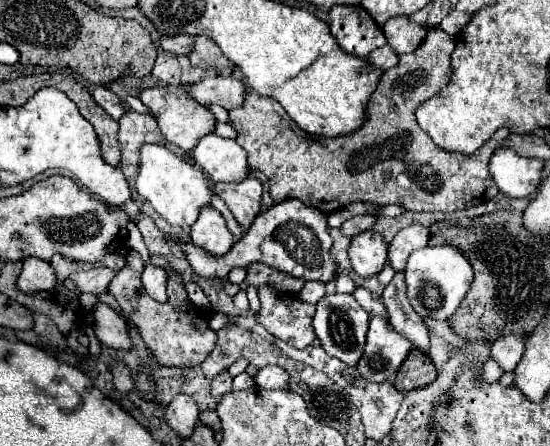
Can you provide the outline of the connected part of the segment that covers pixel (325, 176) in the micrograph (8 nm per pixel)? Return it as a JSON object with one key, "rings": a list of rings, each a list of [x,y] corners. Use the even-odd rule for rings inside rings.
{"rings":[[[430,28],[428,34],[426,34],[426,38],[424,38],[424,42],[422,42],[414,52],[402,54],[402,56],[400,56],[400,64],[398,64],[396,68],[390,68],[390,70],[384,72],[384,76],[382,76],[376,92],[372,94],[372,98],[370,98],[370,102],[368,102],[368,112],[366,112],[366,114],[368,114],[368,120],[366,120],[364,128],[360,128],[360,130],[356,130],[356,132],[352,132],[352,134],[348,134],[348,136],[342,136],[342,138],[322,138],[322,140],[320,140],[318,136],[310,136],[310,134],[302,132],[302,130],[290,120],[288,112],[286,112],[274,98],[266,98],[266,96],[260,96],[260,94],[256,94],[256,92],[248,92],[248,96],[246,96],[246,100],[244,100],[244,106],[230,110],[230,120],[232,120],[230,124],[238,130],[238,144],[240,144],[240,146],[246,150],[246,154],[248,154],[248,166],[250,166],[250,170],[260,170],[260,172],[266,174],[266,178],[268,178],[268,182],[270,182],[270,194],[272,194],[274,202],[282,202],[282,200],[288,200],[288,198],[298,198],[300,202],[304,202],[304,204],[308,204],[308,206],[314,206],[314,208],[318,208],[318,210],[324,212],[324,214],[336,212],[336,210],[340,210],[342,206],[346,206],[346,204],[350,204],[350,202],[356,202],[356,200],[374,202],[374,204],[382,204],[382,206],[398,204],[398,206],[402,206],[404,210],[412,210],[412,212],[454,212],[454,210],[462,210],[462,208],[468,208],[468,206],[472,206],[472,204],[478,204],[478,202],[482,202],[482,200],[494,198],[494,196],[498,194],[498,188],[496,188],[496,184],[494,184],[494,180],[492,180],[492,176],[490,176],[490,172],[488,172],[488,160],[490,160],[492,152],[508,138],[508,134],[510,134],[508,128],[498,128],[498,132],[494,132],[492,138],[490,138],[484,146],[480,146],[472,156],[460,156],[460,152],[458,152],[458,154],[452,154],[452,152],[444,152],[444,148],[436,148],[436,144],[432,144],[432,138],[430,138],[422,128],[418,128],[418,122],[416,122],[416,116],[414,116],[416,108],[418,108],[426,98],[438,94],[438,92],[448,84],[450,74],[452,74],[450,54],[452,54],[452,50],[454,50],[454,44],[456,44],[456,42],[454,42],[454,36],[446,34],[442,28]]]}

